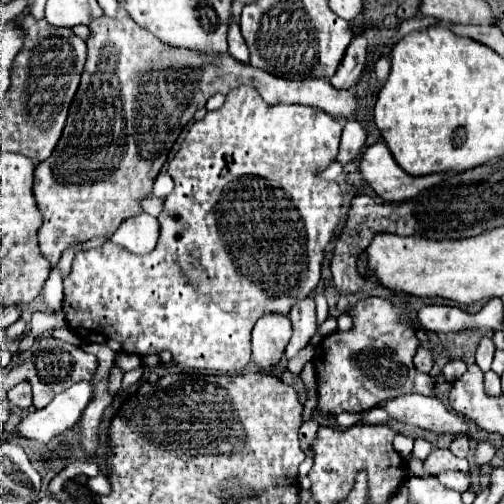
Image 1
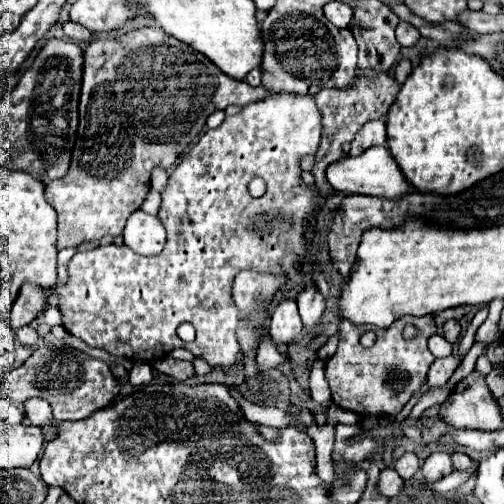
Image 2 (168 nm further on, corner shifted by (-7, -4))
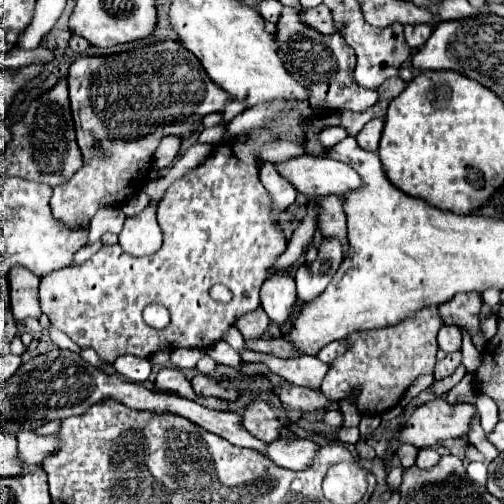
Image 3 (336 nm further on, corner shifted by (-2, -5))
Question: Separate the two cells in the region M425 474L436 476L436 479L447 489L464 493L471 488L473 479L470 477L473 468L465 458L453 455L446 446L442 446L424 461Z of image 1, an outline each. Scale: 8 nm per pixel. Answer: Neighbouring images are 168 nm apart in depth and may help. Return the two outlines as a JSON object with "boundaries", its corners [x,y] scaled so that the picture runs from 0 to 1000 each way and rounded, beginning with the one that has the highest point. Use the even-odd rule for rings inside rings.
{"boundaries":[[[[877,885],[855,901],[841,915],[843,940],[865,944],[875,933],[895,933],[935,940],[938,929],[923,909],[899,903],[885,885]]],[[[875,933],[865,950],[877,958],[887,970],[901,970],[909,978],[921,978],[935,968],[938,950],[933,940],[905,937],[895,933]]]]}

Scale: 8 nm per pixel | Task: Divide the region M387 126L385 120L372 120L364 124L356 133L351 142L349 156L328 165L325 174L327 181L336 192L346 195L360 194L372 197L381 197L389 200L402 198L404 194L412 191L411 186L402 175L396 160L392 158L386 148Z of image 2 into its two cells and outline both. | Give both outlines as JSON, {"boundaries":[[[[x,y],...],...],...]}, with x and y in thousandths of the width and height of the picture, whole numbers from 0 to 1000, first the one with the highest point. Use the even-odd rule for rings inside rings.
{"boundaries":[[[[738,238],[722,246],[696,282],[692,310],[716,308],[734,292],[764,290],[768,250],[764,238]]],[[[766,290],[734,292],[716,308],[685,310],[673,319],[661,319],[651,327],[645,345],[649,345],[653,367],[667,381],[675,379],[675,383],[687,387],[714,385],[788,397],[817,379],[815,369],[788,329],[786,317],[778,313]]]]}

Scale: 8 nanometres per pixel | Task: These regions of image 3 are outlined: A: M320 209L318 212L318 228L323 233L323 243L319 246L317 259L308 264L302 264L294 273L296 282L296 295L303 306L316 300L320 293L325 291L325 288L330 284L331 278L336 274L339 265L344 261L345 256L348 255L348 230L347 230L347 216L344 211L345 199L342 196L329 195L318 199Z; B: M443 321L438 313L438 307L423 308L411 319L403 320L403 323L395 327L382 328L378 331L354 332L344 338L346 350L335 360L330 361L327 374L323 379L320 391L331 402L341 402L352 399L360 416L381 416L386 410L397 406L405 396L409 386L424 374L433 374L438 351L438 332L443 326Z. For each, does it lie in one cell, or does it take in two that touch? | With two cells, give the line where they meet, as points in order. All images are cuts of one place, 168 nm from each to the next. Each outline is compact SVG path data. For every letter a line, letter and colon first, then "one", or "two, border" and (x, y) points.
A: two, border (324, 238), (336, 239), (339, 242), (341, 251), (345, 255)
B: one

